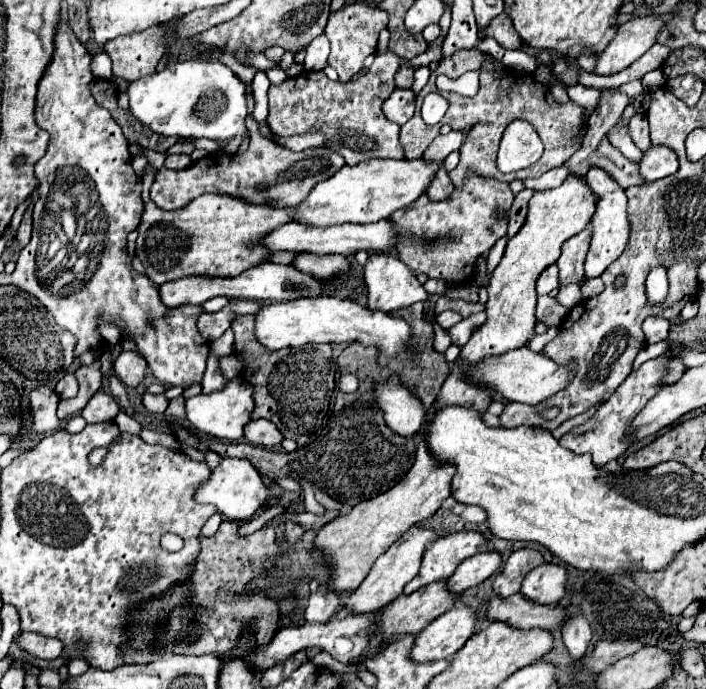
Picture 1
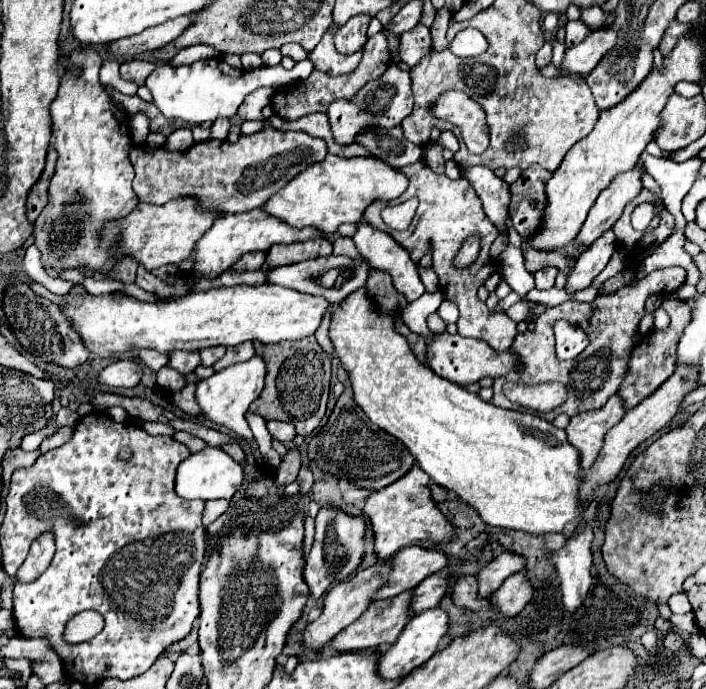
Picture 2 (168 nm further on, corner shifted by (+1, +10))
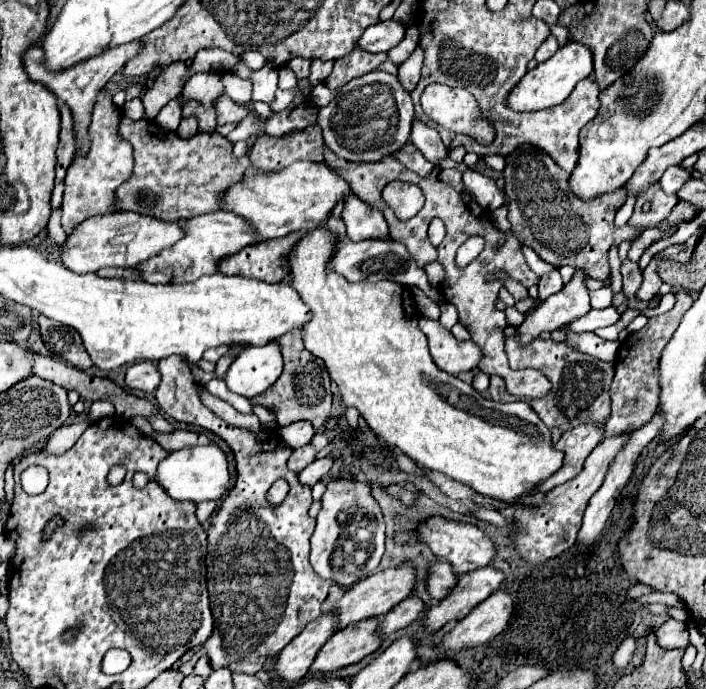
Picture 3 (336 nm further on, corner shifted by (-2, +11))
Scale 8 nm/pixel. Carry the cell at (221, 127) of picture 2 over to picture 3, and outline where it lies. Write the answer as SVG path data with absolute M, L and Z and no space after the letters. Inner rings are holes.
M220 98L216 104L216 114L218 114L218 124L238 124L244 116L248 116L248 108L234 104L228 98Z

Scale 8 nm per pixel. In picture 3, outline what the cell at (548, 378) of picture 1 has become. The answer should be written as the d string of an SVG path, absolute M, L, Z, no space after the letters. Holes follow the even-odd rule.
M420 318L420 330L428 338L430 356L434 358L434 364L452 374L458 376L462 372L470 372L478 368L482 360L482 348L472 340L456 340L450 330L440 326L436 320Z

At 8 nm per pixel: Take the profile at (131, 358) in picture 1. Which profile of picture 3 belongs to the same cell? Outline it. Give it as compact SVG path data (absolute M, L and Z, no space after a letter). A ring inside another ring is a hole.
M136 362L126 370L124 382L128 388L152 392L160 382L160 374L152 362Z

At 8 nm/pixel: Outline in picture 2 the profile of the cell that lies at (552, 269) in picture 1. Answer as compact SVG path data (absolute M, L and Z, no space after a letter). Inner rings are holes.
M545 267L541 271L535 273L535 287L537 289L551 289L555 285L555 275L557 275L557 267Z

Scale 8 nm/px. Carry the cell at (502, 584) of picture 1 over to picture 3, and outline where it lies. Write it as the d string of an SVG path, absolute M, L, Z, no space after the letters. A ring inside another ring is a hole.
M494 566L478 568L476 572L466 572L464 576L460 576L458 586L452 590L452 594L426 612L424 616L426 630L436 632L452 620L462 620L466 614L472 612L472 608L476 608L494 590L498 590L502 582L504 572Z

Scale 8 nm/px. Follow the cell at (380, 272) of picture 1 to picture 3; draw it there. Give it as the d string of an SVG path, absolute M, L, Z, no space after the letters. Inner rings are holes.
M348 196L344 202L342 220L352 242L360 240L392 240L388 224L380 210L364 204L358 196Z

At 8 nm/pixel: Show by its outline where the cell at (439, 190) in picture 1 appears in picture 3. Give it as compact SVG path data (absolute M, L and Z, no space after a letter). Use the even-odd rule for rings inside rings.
M420 120L412 124L412 142L434 166L438 166L448 156L448 150L440 140L440 134L434 128L428 128L426 124L422 124Z

